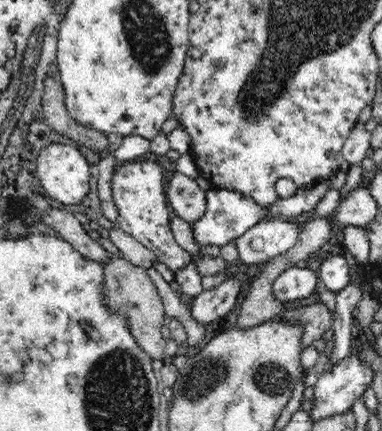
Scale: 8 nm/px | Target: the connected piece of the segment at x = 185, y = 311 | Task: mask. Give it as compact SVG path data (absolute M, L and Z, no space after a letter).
M153 267L147 269L147 273L149 273L151 281L155 283L155 289L157 289L157 293L159 293L161 301L163 301L163 307L165 307L167 317L179 319L181 325L183 325L183 329L187 331L187 337L189 337L187 343L189 343L191 347L195 347L195 345L199 345L201 341L205 341L207 327L203 327L203 325L199 325L199 323L195 323L195 321L191 319L191 307L193 307L193 305L185 305L185 303L181 301L181 297L179 297L177 293L173 293L171 283L167 283Z

